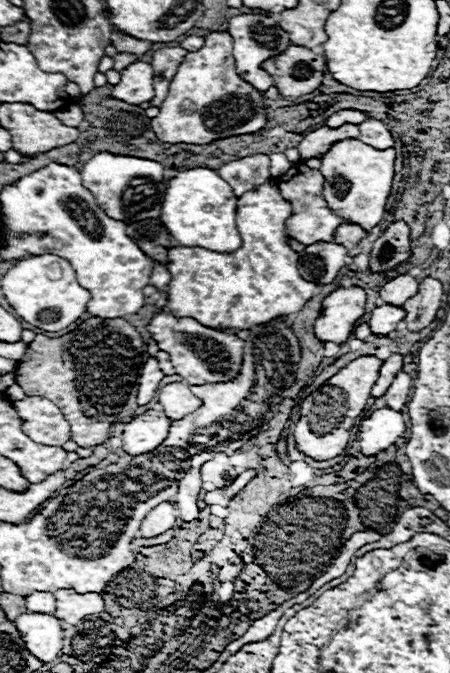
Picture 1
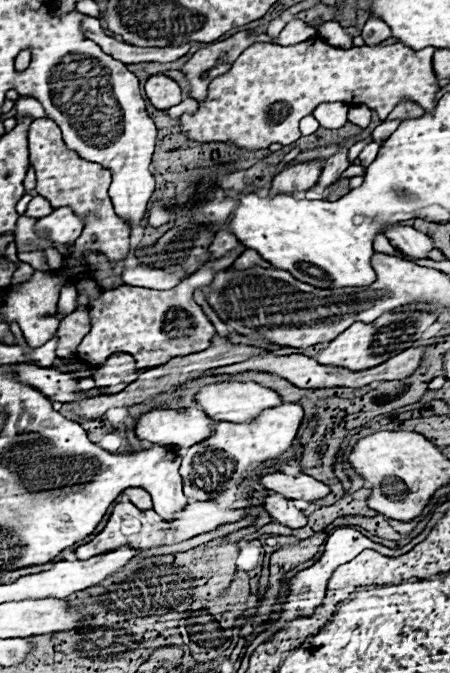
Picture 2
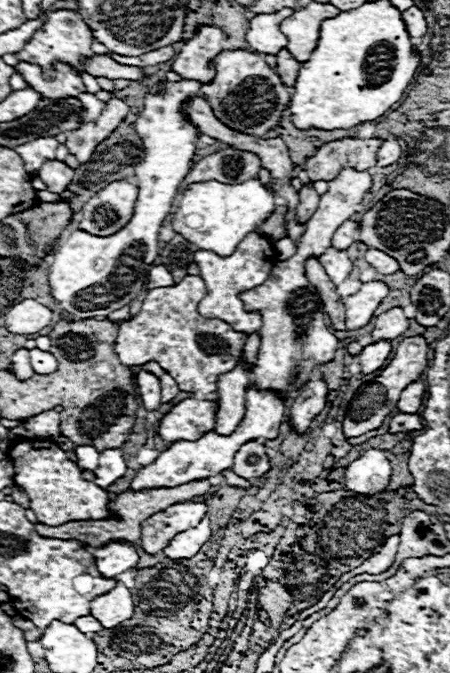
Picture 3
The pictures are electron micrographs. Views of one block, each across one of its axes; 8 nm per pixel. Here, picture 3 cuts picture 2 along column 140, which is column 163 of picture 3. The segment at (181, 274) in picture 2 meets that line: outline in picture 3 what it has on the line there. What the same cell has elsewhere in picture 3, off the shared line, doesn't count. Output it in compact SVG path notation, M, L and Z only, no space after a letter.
M158 264L150 268L150 280L146 282L146 288L162 288L162 286L172 286L172 274L166 270L166 266Z

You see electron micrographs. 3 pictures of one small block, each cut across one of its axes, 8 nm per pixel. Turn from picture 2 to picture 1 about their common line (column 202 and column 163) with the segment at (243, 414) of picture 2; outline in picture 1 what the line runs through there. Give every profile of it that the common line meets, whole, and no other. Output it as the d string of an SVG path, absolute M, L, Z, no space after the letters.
M180 382L166 384L158 390L158 404L164 408L164 414L170 420L178 420L202 406L202 402L190 392L190 388Z

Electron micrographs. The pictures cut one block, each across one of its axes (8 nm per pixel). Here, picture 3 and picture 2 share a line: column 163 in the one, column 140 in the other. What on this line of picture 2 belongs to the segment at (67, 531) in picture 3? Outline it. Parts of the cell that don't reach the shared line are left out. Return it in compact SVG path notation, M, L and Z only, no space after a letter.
M126 488L124 494L140 510L152 510L152 500L150 500L150 494L146 490L142 490L142 488Z

